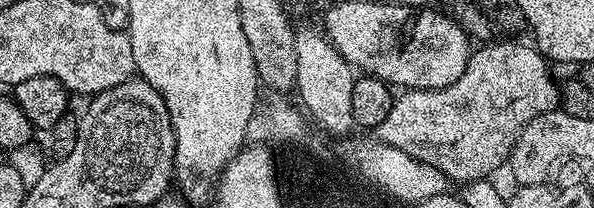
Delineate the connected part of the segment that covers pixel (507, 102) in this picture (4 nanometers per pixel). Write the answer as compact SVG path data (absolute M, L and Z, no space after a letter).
M507 38L504 44L491 44L492 42L484 43L482 46L476 47L472 51L470 58L467 60L467 69L465 74L461 74L461 78L457 78L457 82L453 82L448 88L413 88L404 91L402 94L395 96L395 104L389 110L389 114L377 125L378 139L386 144L392 144L397 150L404 151L405 154L411 155L414 159L420 160L422 163L427 163L429 166L436 167L437 170L447 176L448 181L468 182L470 180L485 180L494 177L494 172L499 167L508 163L511 155L511 150L515 142L515 137L519 135L522 127L527 121L532 120L535 116L542 116L544 112L554 112L561 104L561 88L551 77L549 61L538 48L527 44L514 44L514 39Z

